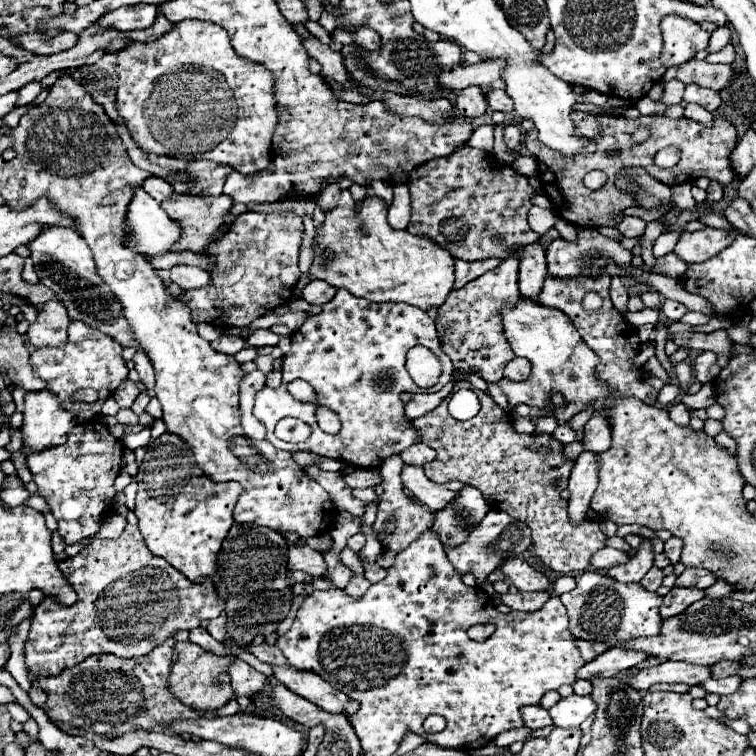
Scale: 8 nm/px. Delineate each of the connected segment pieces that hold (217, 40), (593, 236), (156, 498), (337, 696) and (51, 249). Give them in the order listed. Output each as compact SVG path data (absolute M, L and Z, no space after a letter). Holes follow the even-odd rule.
M179 22L171 32L163 34L155 42L135 42L133 46L123 48L117 58L117 108L127 122L131 138L145 152L173 158L193 158L201 152L207 152L207 160L229 164L241 174L255 174L269 166L271 136L277 122L275 98L271 90L273 76L263 66L251 64L249 60L237 56L225 28L213 22ZM167 72L183 72L183 80L179 80L179 76L167 76ZM183 88L187 88L187 96L191 96L191 92L199 96L199 88L203 88L203 108L199 108L199 112L187 112L183 104L175 104L175 100L187 100L187 96L183 96ZM151 92L153 104L147 104L147 96L151 96Z
M581 228L577 234L577 242L565 242L565 240L553 240L545 248L547 254L547 266L551 276L559 278L571 278L571 276L599 276L601 268L605 266L607 258L613 258L621 268L631 264L631 252L627 252L619 242L601 236L595 228Z
M171 432L151 440L145 446L145 456L153 458L143 458L135 476L139 482L135 514L145 546L191 582L201 582L215 572L215 556L233 524L231 512L243 488L239 482L213 482L205 476L195 464L193 450Z
M273 668L273 676L277 682L285 684L291 692L299 694L301 698L307 698L309 702L317 704L325 712L331 714L345 714L345 704L349 702L347 694L339 692L337 688L331 688L331 684L319 680L313 672L299 672L297 668Z
M43 226L41 232L25 244L31 252L31 260L39 270L39 282L49 286L59 300L65 304L71 320L83 320L105 334L111 334L119 344L131 346L131 336L127 336L127 324L123 324L123 312L119 312L119 302L111 296L111 290L99 280L95 272L95 262L85 240L69 226Z

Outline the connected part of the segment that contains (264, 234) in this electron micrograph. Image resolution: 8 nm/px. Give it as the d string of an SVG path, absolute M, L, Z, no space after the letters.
M249 210L239 214L229 230L207 250L217 264L217 270L211 272L211 284L203 290L183 292L179 298L191 308L195 324L207 322L217 328L249 326L255 318L273 308L289 304L293 288L301 278L299 250L303 220L297 214L265 214Z

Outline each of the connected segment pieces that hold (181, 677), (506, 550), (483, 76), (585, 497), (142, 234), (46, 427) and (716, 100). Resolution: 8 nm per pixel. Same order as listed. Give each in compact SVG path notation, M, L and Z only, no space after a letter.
M177 646L177 662L173 664L173 672L169 676L169 688L171 692L191 708L199 708L203 712L213 712L227 704L233 698L233 688L227 682L219 682L221 674L227 674L231 662L237 658L233 654L217 656L209 650L203 650L201 646Z
M489 510L483 522L475 528L475 532L471 532L471 536L459 548L447 552L447 558L461 576L471 572L477 578L477 582L483 584L483 590L491 590L491 586L485 584L485 580L495 570L495 564L499 564L499 560L513 558L515 554L523 554L529 546L531 546L531 532L527 524L511 518L501 510Z
M493 58L493 60L483 60L477 64L461 64L451 70L443 70L439 82L451 90L461 90L467 86L481 86L487 88L491 82L499 80L503 76L503 68L507 68L507 60Z
M583 450L571 470L569 476L569 516L571 522L585 520L585 512L589 510L589 500L597 488L597 476L599 476L599 454Z
M143 188L135 192L127 220L131 228L129 244L143 254L167 254L181 236L181 224L169 218L161 204L153 200L153 196L149 196Z
M51 390L27 392L23 410L23 438L31 450L43 450L67 442L69 430L77 424L75 414L65 410Z
M687 84L685 86L685 96L683 96L685 102L695 102L695 104L701 104L703 108L707 108L709 112L717 110L719 104L721 104L721 98L715 90L709 90L709 88L703 88L703 86L697 86L697 84Z

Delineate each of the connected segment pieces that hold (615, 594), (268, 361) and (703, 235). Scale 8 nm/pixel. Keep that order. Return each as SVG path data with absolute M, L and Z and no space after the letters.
M593 570L577 572L573 578L577 586L571 592L561 594L559 598L567 608L569 630L575 638L599 640L613 646L619 640L659 634L659 626L661 626L659 594L645 590L641 584L623 584Z
M275 346L272 354L257 356L254 362L256 363L257 368L267 375L273 370L273 361L283 356L284 354L281 352L281 350L279 350L279 347Z
M705 228L699 232L683 232L673 248L673 254L687 264L705 262L715 254L719 254L727 244L731 244L731 240L733 240L731 232L715 228Z

